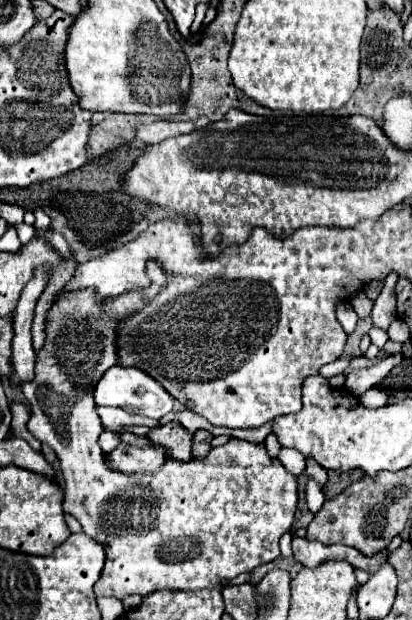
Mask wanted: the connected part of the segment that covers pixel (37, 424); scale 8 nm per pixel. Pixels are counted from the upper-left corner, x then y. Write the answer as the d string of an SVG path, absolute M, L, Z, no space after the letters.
M149 261L147 269L153 281L149 289L125 293L105 305L95 305L95 295L89 289L67 293L65 297L59 293L47 315L47 337L37 355L35 379L21 385L33 411L27 423L29 431L55 449L59 457L65 479L65 511L81 523L89 537L105 545L105 569L95 583L97 597L125 599L129 595L145 597L161 589L203 589L217 585L221 579L249 573L281 555L279 539L291 529L297 509L295 477L285 471L279 459L273 461L267 455L265 445L255 445L243 439L229 439L225 445L211 449L205 457L187 463L169 459L159 473L123 475L103 465L103 451L99 447L103 425L95 409L93 389L103 373L117 363L117 321L143 309L145 297L157 295L157 289L167 281L167 275L155 261Z

